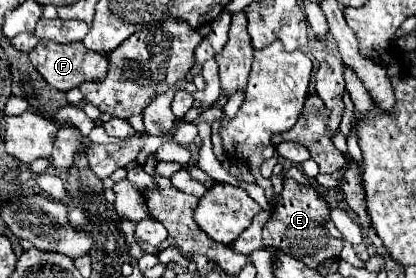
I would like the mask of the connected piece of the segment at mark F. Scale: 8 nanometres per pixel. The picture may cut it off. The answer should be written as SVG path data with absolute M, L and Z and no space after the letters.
M38 41L38 45L28 55L36 71L56 89L68 91L72 87L78 87L82 81L96 81L106 75L108 69L108 57L104 53L90 53L80 41L74 41L70 45L58 45L56 41Z

